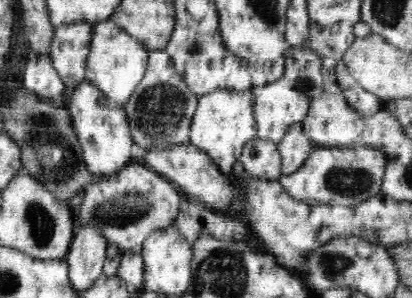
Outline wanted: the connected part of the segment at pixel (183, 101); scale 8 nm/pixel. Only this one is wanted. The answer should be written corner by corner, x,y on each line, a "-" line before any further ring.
149,51
148,65
141,82
122,108
128,117
133,144
141,149
168,147
190,142
190,128
199,96
194,94
174,67
166,51

